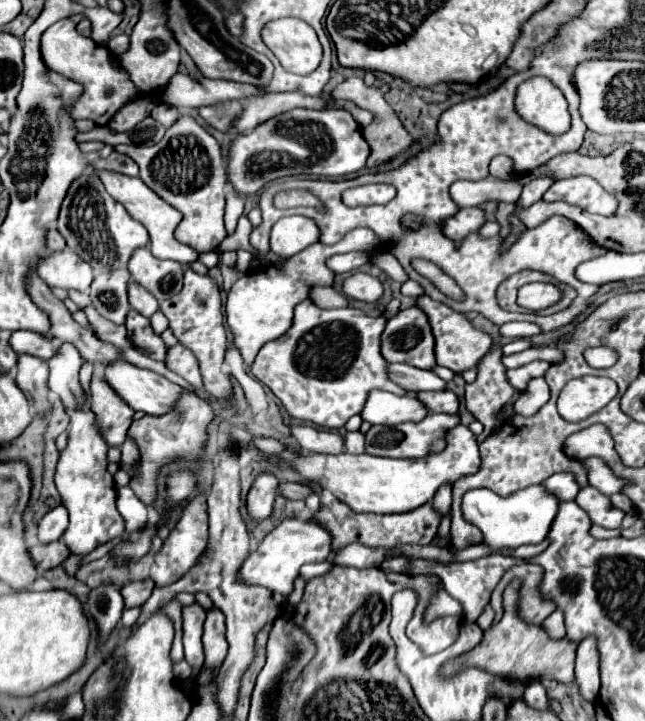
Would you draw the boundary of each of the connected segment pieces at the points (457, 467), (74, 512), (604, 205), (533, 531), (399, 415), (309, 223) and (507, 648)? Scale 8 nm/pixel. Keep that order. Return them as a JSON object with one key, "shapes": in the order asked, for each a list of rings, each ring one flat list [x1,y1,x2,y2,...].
{"shapes":[[[458,424,448,432,446,440,448,446,442,452,418,460,392,460,370,454,302,454,292,460,292,466,320,488,330,490,356,512,402,514,428,504,442,484,454,484,458,478,478,472,480,454,476,436,466,426]],[[60,344,58,356,48,360,50,366,50,380,48,388,56,392,64,404,64,410,70,418,70,436,68,446,62,450,58,466,56,466,56,488,62,496,62,504,70,512,70,526,64,532,64,542,74,554,90,554,98,544,108,542,114,536,124,536,124,520,116,510,116,488,114,478,106,470,106,442,100,434,100,426,90,410,88,398,80,386,78,370,84,364,80,352,72,344]],[[590,176,558,180,548,188,542,198,547,202,568,202,588,211,607,211,607,216,614,215,618,206,618,200]],[[528,486,508,498,500,498,492,490,480,488,480,490,470,490,464,494,462,514,470,524,474,524,476,528,482,530,484,542,488,546,518,548,522,544,540,544,546,538,546,534,558,514,558,504,560,504,560,500,554,498,554,494,548,494,548,490,544,486]],[[372,390,368,394,366,406,360,412,362,420,370,422,372,426,376,424,396,426,402,422,420,422,426,414,428,410,422,406,422,402,416,396,412,394,396,396,382,390]],[[304,216,280,218,270,234,270,250,278,256,294,256,296,252,318,242,320,230,314,220]],[[516,578,504,590,504,618,500,624,494,624,490,630,484,632,484,640,472,652,468,652,466,664,484,668,492,674,502,674,520,680,538,680,538,678,552,678,564,684,574,684,574,658,576,658,576,642,562,638,550,638,538,624,528,624,518,614,518,598,520,598,522,582]]]}

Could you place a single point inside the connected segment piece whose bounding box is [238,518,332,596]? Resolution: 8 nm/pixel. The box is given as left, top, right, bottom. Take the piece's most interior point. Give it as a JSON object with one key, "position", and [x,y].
{"position":[274,564]}

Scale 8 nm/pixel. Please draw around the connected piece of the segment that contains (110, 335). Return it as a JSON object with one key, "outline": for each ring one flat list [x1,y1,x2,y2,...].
{"outline":[[86,306,86,308,84,308,84,314,86,314,88,322,90,322,92,332,94,332,100,340,110,342,110,344,114,344,114,346,116,346,116,344,130,344,124,326,118,326,118,324,110,322,110,320,102,318,92,306]]}

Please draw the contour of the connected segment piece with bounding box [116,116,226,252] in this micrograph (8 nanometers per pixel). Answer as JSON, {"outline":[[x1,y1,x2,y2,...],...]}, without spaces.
{"outline":[[180,116,154,146,116,146,140,166,140,180,162,200,176,206,184,218,176,228,176,238,198,252,212,252,224,238,224,186,226,164,222,148,192,116]]}

